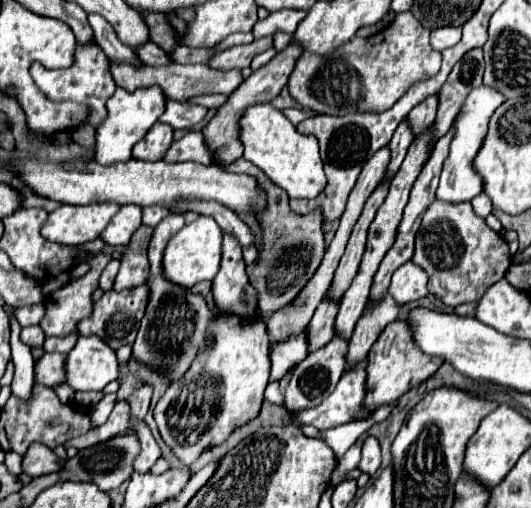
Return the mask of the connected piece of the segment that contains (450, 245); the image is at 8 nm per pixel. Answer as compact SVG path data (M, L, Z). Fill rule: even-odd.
M434 201L418 229L412 261L428 273L428 291L448 307L456 307L478 301L492 283L500 281L512 263L512 255L508 243L472 211L470 203L442 205L442 201Z

